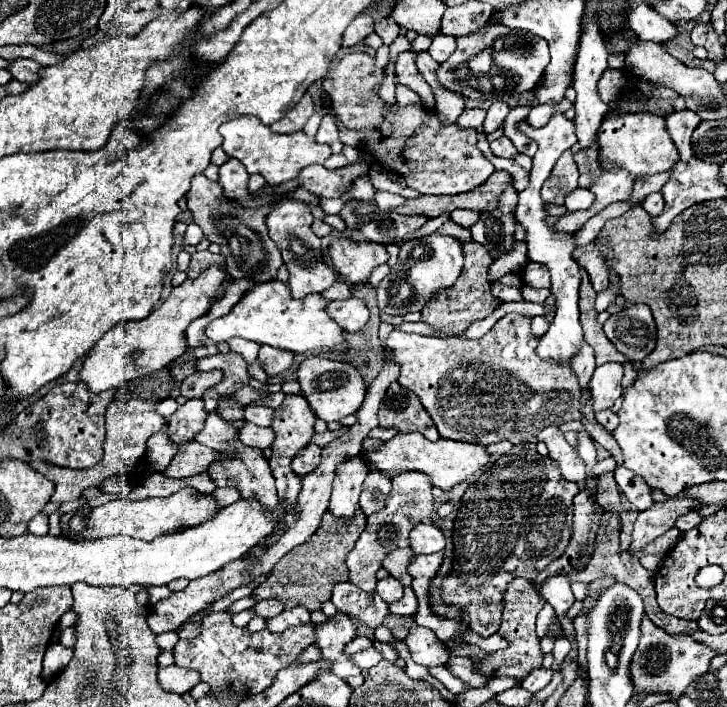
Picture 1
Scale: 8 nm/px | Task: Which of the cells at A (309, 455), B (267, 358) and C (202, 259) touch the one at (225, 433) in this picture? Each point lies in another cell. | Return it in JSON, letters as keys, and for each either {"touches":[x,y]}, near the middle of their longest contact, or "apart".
{"A":"apart","B":"apart","C":"apart"}

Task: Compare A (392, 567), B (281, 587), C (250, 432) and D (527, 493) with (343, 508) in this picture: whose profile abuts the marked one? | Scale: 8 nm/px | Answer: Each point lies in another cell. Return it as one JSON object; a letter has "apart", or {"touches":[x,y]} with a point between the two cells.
{"A":"apart","B":{"touches":[342,518]},"C":"apart","D":"apart"}

